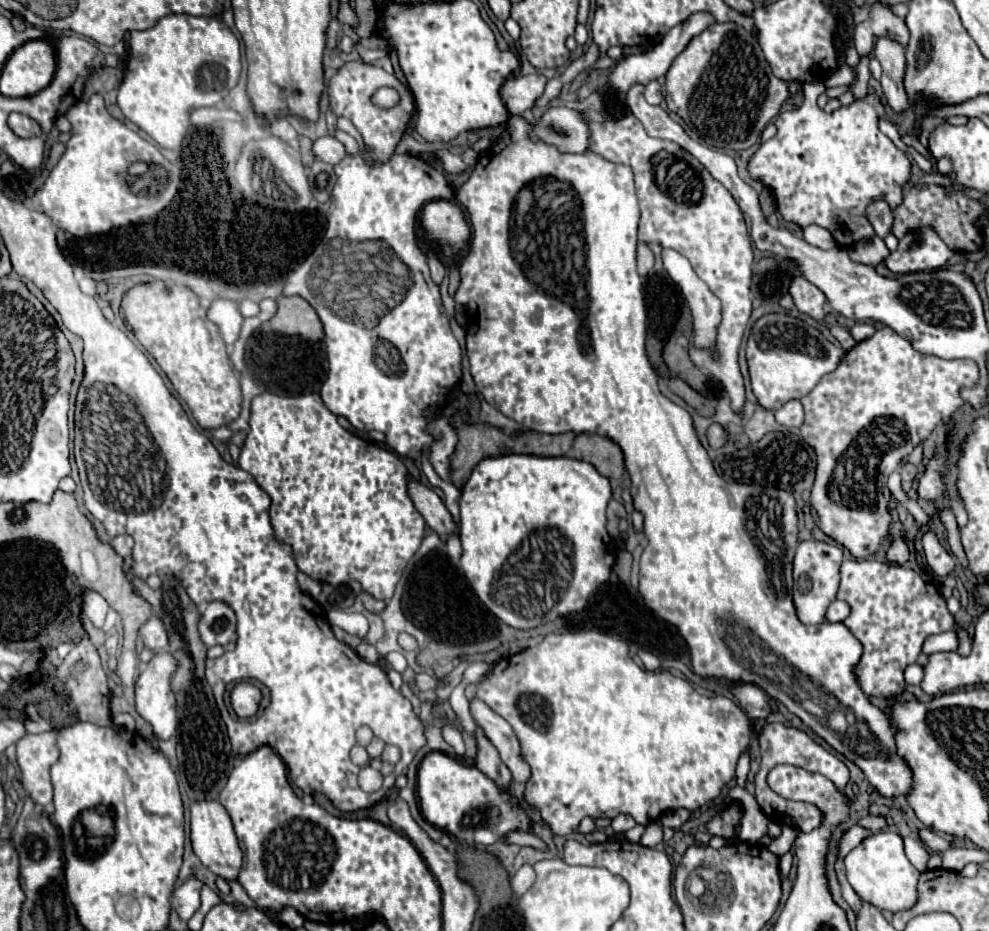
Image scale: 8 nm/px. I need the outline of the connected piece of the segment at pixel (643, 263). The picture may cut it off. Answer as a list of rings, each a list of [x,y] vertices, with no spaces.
[[[639,244],[637,248],[637,264],[639,264],[639,276],[645,280],[647,274],[653,268],[653,252],[649,250],[647,244]]]

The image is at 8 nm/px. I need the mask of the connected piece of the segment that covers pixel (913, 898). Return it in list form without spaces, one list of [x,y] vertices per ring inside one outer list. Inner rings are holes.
[[[877,832],[867,836],[845,856],[845,868],[847,880],[859,898],[875,904],[881,910],[899,912],[911,908],[917,902],[919,870],[907,860],[903,852],[903,840],[897,832]]]

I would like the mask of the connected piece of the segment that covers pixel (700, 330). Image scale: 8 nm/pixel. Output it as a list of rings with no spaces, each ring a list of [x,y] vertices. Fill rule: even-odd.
[[[663,248],[661,252],[663,268],[667,270],[669,278],[679,286],[681,294],[685,296],[691,312],[693,312],[693,328],[695,328],[695,344],[699,348],[713,346],[717,324],[721,322],[721,302],[713,292],[709,292],[707,284],[695,274],[689,260],[679,254],[677,250]]]

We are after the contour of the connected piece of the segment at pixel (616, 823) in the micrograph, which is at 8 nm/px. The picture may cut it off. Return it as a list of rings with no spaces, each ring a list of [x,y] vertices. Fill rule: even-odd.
[[[619,814],[611,820],[611,828],[615,832],[625,832],[625,830],[631,830],[635,826],[635,820],[631,816],[625,816],[625,814]]]

